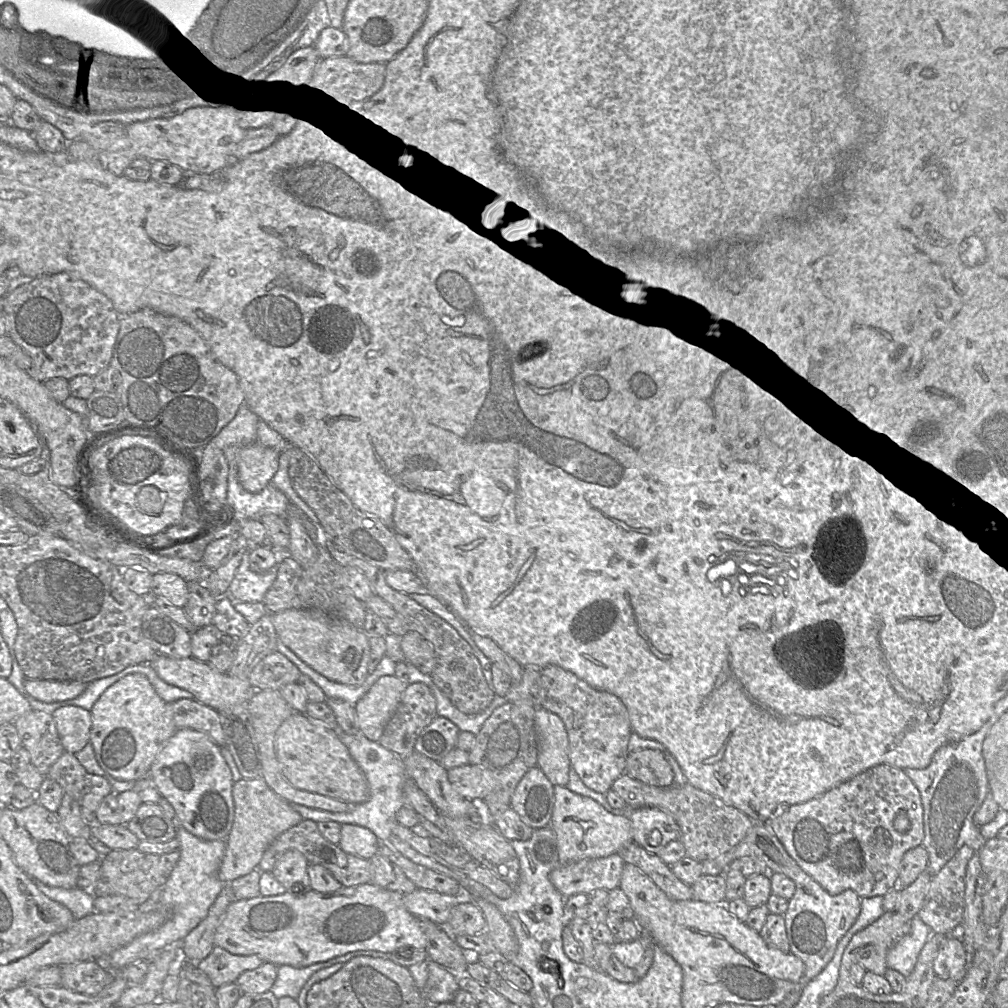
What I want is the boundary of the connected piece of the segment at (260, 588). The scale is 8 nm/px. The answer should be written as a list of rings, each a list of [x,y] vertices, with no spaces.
[[[252,540],[248,541],[248,549],[243,554],[240,566],[227,591],[234,601],[263,602],[266,592],[276,580],[278,563],[263,574],[250,570],[250,553],[258,547],[259,545]]]

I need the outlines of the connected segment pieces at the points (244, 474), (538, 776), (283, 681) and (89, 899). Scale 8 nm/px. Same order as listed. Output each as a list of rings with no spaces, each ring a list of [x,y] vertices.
[[[259,442],[243,447],[238,457],[238,478],[248,492],[256,493],[271,483],[279,467],[280,452]]]
[[[538,765],[530,768],[516,786],[511,807],[531,828],[550,825],[554,805],[553,787]]]
[[[275,651],[253,668],[248,680],[255,690],[278,691],[284,685],[297,683],[301,675],[297,666],[279,651]]]
[[[33,879],[38,889],[48,898],[66,906],[75,919],[80,919],[94,911],[94,895],[79,887],[66,889],[53,887]]]

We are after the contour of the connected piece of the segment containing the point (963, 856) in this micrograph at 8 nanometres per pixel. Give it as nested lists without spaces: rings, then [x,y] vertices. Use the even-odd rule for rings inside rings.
[[[963,846],[940,872],[932,877],[923,906],[918,913],[918,916],[930,928],[932,934],[957,935],[965,908],[967,866],[975,853],[971,847]]]

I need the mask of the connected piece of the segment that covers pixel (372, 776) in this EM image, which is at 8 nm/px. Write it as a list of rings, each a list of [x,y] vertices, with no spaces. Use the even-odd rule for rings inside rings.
[[[339,728],[338,736],[347,747],[351,757],[363,771],[369,785],[369,799],[363,803],[351,805],[347,812],[333,813],[319,809],[312,809],[297,803],[290,803],[303,819],[309,819],[316,823],[322,821],[333,821],[341,825],[353,824],[370,829],[384,843],[392,834],[393,826],[396,822],[396,814],[404,803],[403,785],[408,778],[407,770],[403,758],[385,749],[378,742],[369,740],[364,734],[350,735]]]

